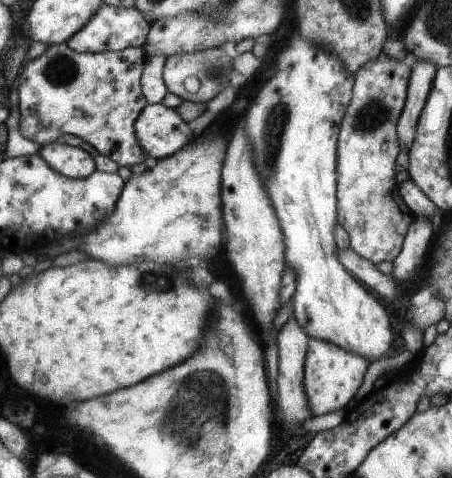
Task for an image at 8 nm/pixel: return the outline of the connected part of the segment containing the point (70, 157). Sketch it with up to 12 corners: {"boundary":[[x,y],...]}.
{"boundary":[[51,142],[38,154],[53,171],[83,179],[95,161],[82,148]]}

